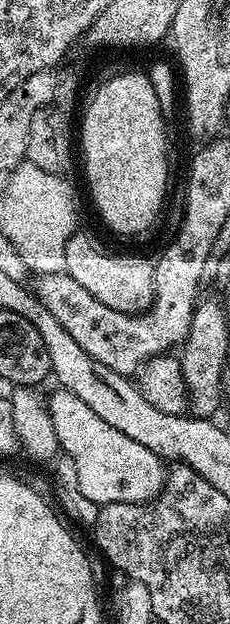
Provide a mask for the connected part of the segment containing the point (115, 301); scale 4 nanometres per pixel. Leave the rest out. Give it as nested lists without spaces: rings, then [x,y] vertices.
[[[76,233],[66,243],[64,249],[65,272],[71,275],[92,297],[116,313],[138,315],[147,311],[154,300],[154,263],[142,255],[109,255],[106,251],[97,251],[82,233]]]

